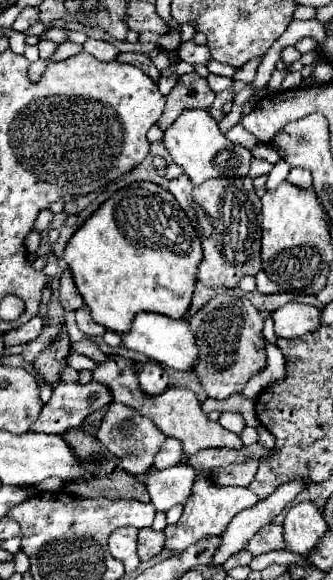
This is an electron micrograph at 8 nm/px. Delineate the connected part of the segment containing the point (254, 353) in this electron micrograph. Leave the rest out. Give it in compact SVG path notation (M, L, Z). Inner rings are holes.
M222 290L198 314L190 316L188 324L190 324L190 328L194 330L194 334L198 338L198 346L202 346L202 358L198 358L198 364L196 364L194 372L200 378L204 390L212 398L224 400L224 398L228 398L232 394L242 394L246 382L254 374L258 374L258 372L262 372L266 368L266 342L264 342L264 336L262 336L264 318L252 306L252 302L248 298L238 298L232 290Z

